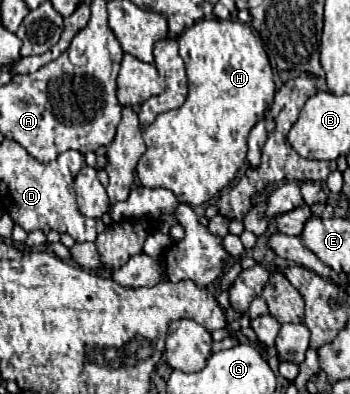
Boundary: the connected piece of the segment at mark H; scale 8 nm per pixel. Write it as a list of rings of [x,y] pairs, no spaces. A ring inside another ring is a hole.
[[[199,19],[193,27],[187,27],[181,35],[179,35],[179,53],[185,61],[185,69],[187,69],[187,79],[189,79],[189,95],[187,95],[187,101],[179,107],[179,109],[173,109],[173,111],[165,111],[165,113],[159,113],[157,119],[143,129],[143,139],[145,139],[145,145],[147,145],[147,151],[143,153],[143,157],[139,159],[139,165],[137,165],[137,177],[141,181],[141,185],[145,187],[163,187],[163,189],[169,189],[175,193],[177,201],[179,203],[187,203],[187,205],[203,205],[207,201],[211,201],[213,197],[217,197],[217,193],[221,189],[225,189],[237,175],[239,167],[243,165],[245,161],[245,155],[247,155],[247,135],[249,131],[255,127],[255,123],[259,123],[263,117],[265,117],[265,111],[267,107],[273,103],[273,95],[275,95],[275,81],[273,81],[273,69],[269,65],[269,59],[267,59],[267,53],[263,49],[262,40],[253,35],[252,28],[240,21],[232,21],[229,19]]]

